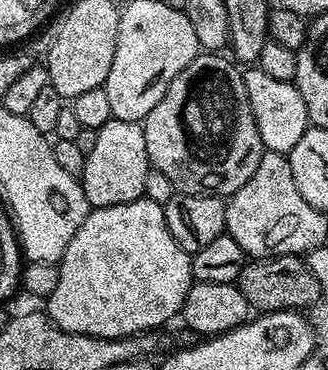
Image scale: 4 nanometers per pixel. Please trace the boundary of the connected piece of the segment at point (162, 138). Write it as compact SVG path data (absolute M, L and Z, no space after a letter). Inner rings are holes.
M195 56L142 122L148 163L170 178L176 192L206 192L227 198L250 182L258 162L262 162L266 149L254 122L254 110L250 110L243 71L225 56Z

